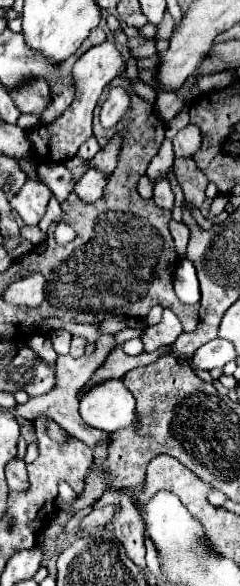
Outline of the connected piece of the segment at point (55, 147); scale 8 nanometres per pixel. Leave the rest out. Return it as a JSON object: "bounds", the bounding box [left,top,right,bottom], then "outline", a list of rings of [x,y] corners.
{"bounds":[25,41,125,163],"outline":[[[109,41],[101,43],[101,45],[95,45],[91,47],[87,53],[83,53],[75,67],[73,67],[73,77],[75,77],[75,99],[73,103],[63,111],[63,115],[59,115],[55,121],[51,121],[49,125],[39,125],[29,131],[25,131],[25,137],[27,141],[31,143],[31,153],[33,153],[33,133],[37,133],[47,151],[45,151],[45,157],[43,157],[43,163],[65,163],[69,159],[73,159],[81,147],[83,141],[87,141],[91,135],[93,135],[93,127],[91,127],[91,119],[93,119],[93,109],[95,109],[95,103],[99,99],[99,95],[103,93],[103,89],[107,87],[107,83],[119,75],[119,71],[125,69],[125,61],[121,59],[117,47]]]}

